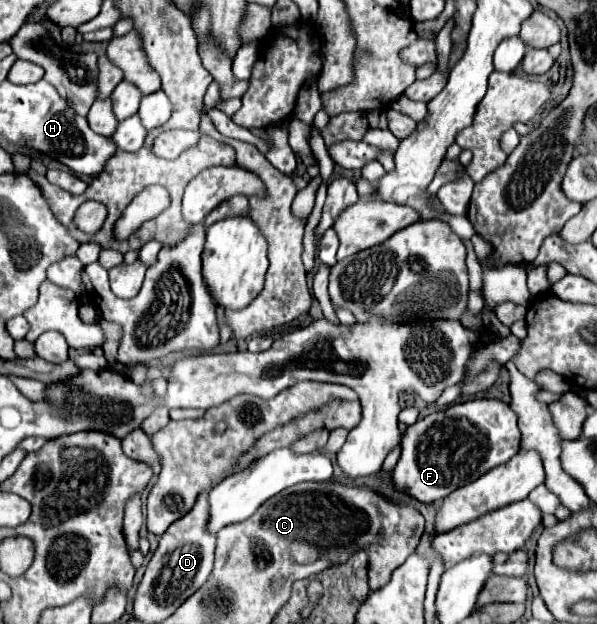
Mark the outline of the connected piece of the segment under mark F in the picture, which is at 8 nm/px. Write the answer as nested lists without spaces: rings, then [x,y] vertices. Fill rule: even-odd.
[[[473,399],[431,413],[407,427],[393,483],[421,503],[441,501],[455,489],[479,479],[489,469],[507,463],[519,451],[517,413],[499,399]]]

